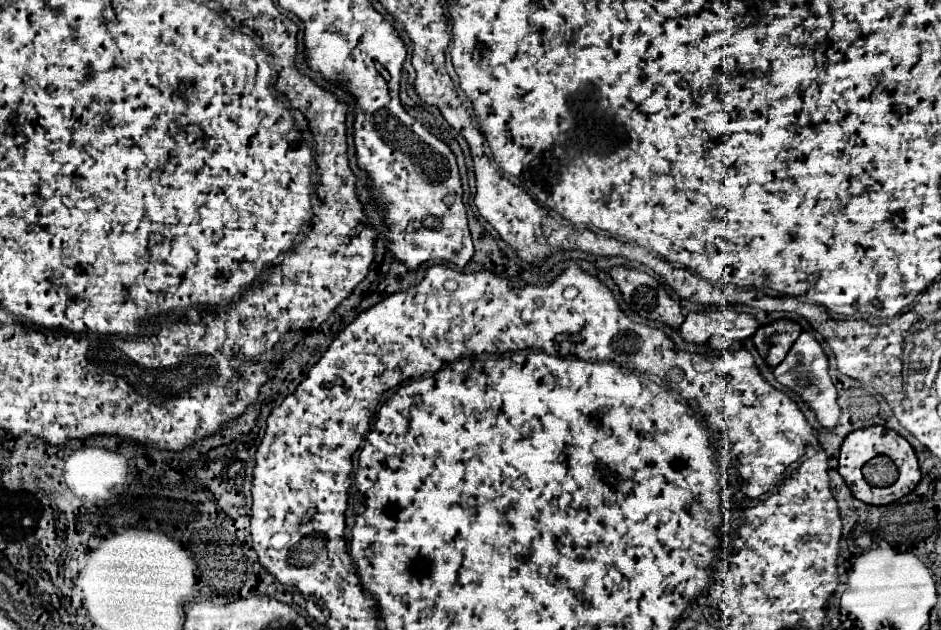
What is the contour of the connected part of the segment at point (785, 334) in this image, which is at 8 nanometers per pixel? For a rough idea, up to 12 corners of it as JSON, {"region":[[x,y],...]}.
{"region":[[776,320],[752,336],[758,354],[776,368],[802,328]]}

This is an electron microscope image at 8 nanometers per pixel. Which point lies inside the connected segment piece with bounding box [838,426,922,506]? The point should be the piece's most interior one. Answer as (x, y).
(859, 447)

